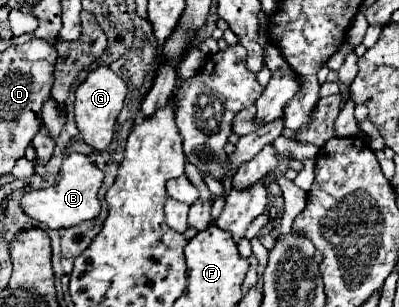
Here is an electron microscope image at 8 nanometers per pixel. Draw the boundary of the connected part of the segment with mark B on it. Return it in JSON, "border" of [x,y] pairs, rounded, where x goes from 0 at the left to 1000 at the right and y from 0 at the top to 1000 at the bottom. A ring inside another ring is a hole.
{"border":[[[183,495],[158,521],[148,554],[148,593],[138,606],[108,619],[78,619],[58,632],[48,664],[73,710],[108,723],[128,749],[193,736],[213,717],[233,717],[248,697],[253,664],[243,651],[243,625],[253,612],[253,593],[258,593],[258,560],[228,528],[228,515]]]}

